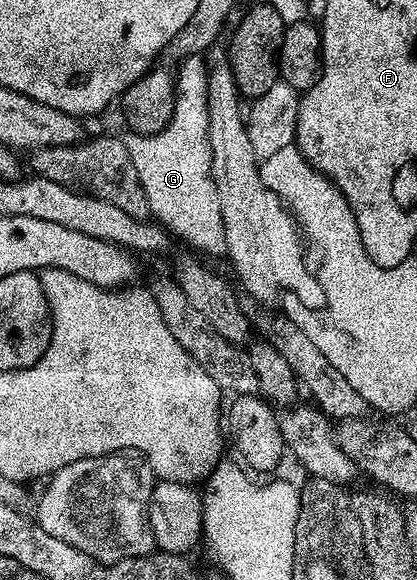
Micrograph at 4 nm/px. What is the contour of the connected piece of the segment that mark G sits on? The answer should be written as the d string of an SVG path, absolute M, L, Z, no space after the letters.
M196 56L187 58L179 68L175 80L175 107L167 126L156 134L137 134L134 132L126 135L125 141L133 168L141 180L141 188L146 192L150 205L159 215L158 221L172 235L184 238L191 246L204 250L207 254L226 255L225 248L225 220L221 216L221 196L217 196L217 184L211 171L211 149L209 148L209 108L207 107L207 80L208 67L203 66L204 59Z

